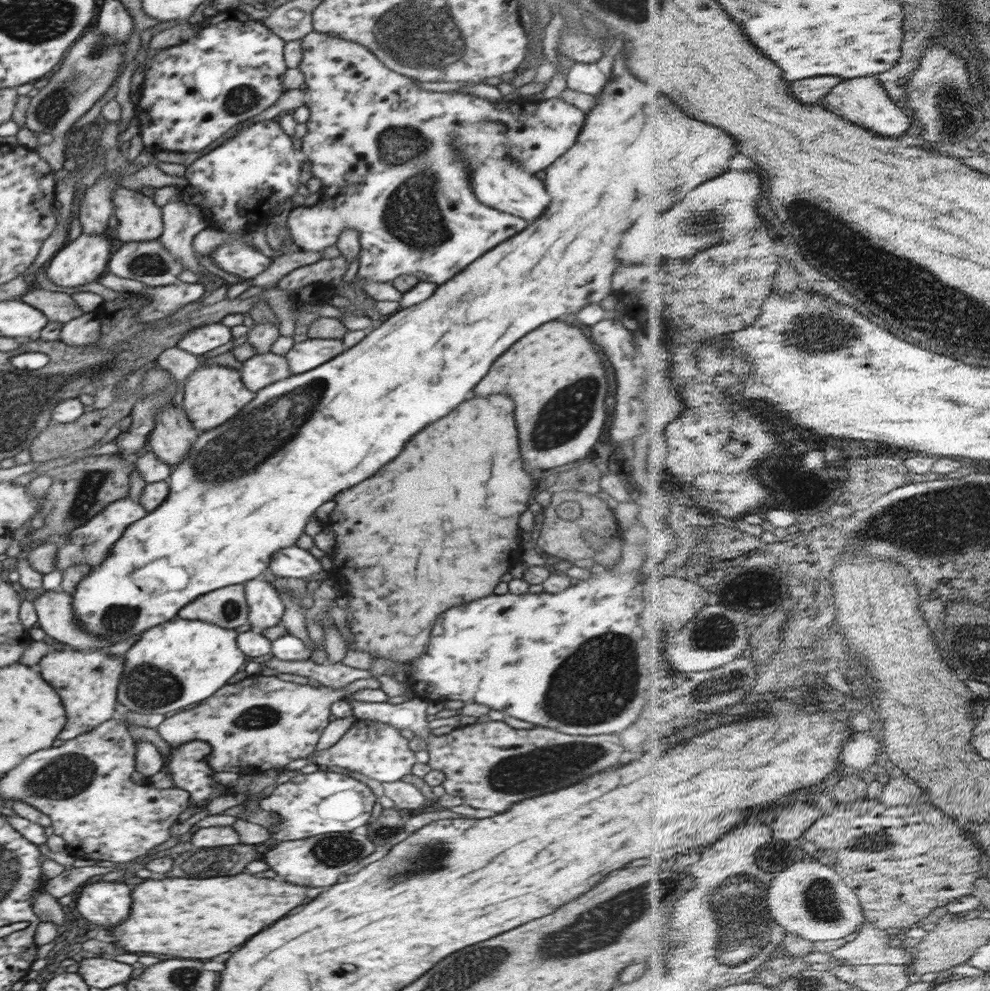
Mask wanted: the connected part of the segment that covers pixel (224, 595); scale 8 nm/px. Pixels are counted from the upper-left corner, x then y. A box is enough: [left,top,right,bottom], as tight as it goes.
[180,585,249,630]

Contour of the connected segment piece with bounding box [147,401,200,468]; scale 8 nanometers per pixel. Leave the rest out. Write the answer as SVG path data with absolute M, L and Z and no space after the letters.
M170 401L156 416L147 450L173 468L188 456L190 447L198 440L199 434L192 422L189 422L184 410Z

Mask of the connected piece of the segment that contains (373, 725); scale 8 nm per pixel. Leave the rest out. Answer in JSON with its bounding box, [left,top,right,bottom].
[314,719,417,783]

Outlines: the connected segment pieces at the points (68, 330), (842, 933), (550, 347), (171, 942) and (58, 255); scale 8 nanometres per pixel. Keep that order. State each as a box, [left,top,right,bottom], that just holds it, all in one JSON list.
[[60,310,101,347],[768,859,867,942],[476,320,608,470],[110,874,306,960],[47,233,110,288]]

